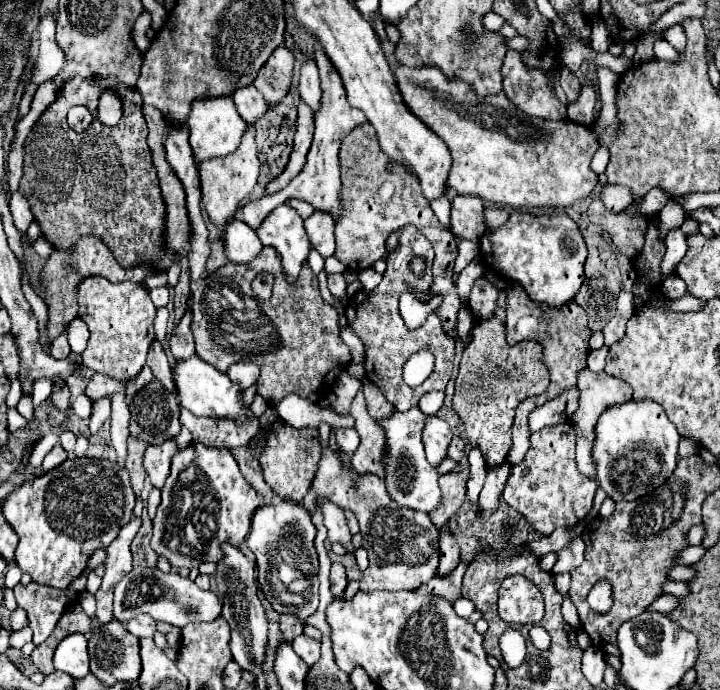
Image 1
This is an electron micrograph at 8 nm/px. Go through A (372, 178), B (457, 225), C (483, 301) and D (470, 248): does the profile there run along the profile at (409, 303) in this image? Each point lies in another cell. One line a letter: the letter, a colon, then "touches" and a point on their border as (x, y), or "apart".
A: touches (430, 300)
B: apart
C: apart
D: apart

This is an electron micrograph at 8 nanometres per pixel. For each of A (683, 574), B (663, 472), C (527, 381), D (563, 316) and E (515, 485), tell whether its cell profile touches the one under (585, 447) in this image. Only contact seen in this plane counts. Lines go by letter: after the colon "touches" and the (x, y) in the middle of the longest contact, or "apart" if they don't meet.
A: apart
B: touches (595, 433)
C: apart
D: touches (577, 373)
E: touches (574, 453)

